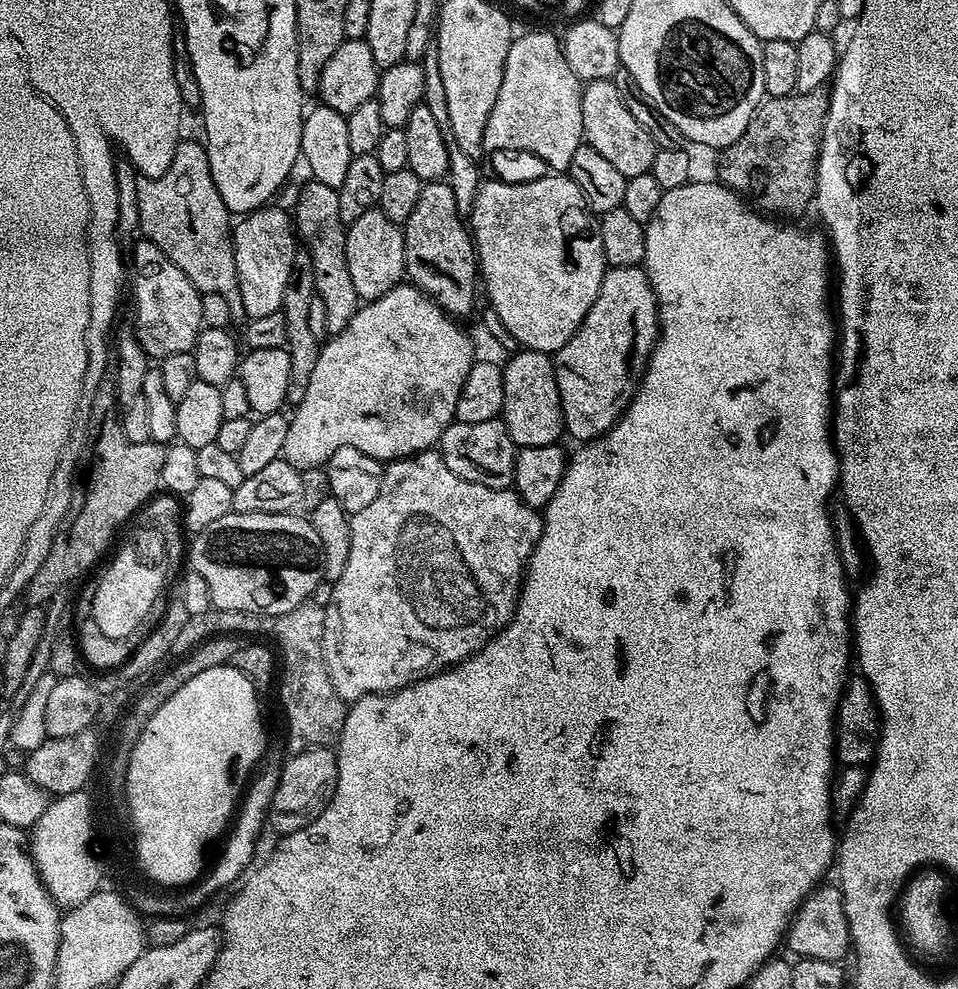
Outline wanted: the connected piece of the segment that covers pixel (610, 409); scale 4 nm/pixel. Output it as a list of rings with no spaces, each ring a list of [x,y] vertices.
[[[625,262],[621,268],[609,267],[598,287],[597,297],[582,318],[575,334],[554,353],[553,368],[558,382],[559,402],[563,410],[564,431],[576,442],[596,440],[619,422],[620,416],[634,398],[636,387],[644,376],[656,337],[660,335],[660,307],[643,267]]]

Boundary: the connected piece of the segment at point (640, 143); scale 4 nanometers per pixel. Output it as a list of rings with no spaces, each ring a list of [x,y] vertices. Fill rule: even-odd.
[[[615,79],[590,80],[583,85],[581,94],[583,143],[598,150],[599,159],[609,164],[611,171],[618,171],[623,178],[646,174],[652,171],[657,146],[654,138],[626,110],[622,102],[620,84]]]

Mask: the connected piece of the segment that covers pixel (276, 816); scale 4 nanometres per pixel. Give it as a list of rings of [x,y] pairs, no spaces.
[[[331,747],[308,748],[305,752],[297,752],[287,758],[289,760],[283,761],[280,769],[278,786],[274,790],[266,821],[267,827],[279,834],[302,830],[302,826],[314,822],[314,818],[318,818],[318,814],[322,814],[330,802],[338,782],[338,762]]]

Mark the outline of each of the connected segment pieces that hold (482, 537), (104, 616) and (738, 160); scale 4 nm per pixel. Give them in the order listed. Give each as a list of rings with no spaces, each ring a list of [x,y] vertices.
[[[436,450],[391,461],[385,467],[378,498],[374,498],[374,502],[370,502],[366,510],[351,513],[350,519],[350,558],[346,558],[346,570],[342,570],[342,574],[332,584],[332,593],[324,609],[322,634],[324,661],[330,674],[330,682],[346,702],[379,692],[396,692],[407,684],[414,684],[426,676],[431,676],[433,672],[460,664],[469,656],[476,655],[479,648],[486,647],[488,641],[501,632],[516,613],[516,602],[520,598],[520,585],[528,567],[528,559],[531,558],[534,546],[544,529],[541,513],[528,506],[517,491],[487,488],[478,486],[478,482],[466,482],[466,478],[458,478],[458,474],[454,474],[454,470],[446,466],[446,462]]]
[[[135,547],[122,548],[121,552],[109,562],[108,569],[101,574],[100,581],[92,592],[92,613],[90,613],[95,631],[115,640],[126,640],[137,635],[135,632],[143,626],[144,619],[151,614],[152,607],[160,596],[160,587],[164,584],[159,563],[151,559],[148,561],[140,553],[143,551]]]
[[[798,92],[790,96],[768,96],[750,118],[750,126],[742,130],[742,138],[723,149],[724,165],[719,179],[751,207],[776,218],[796,218],[799,212],[809,211],[816,194],[816,163],[820,157],[820,135],[828,113],[828,92]]]

